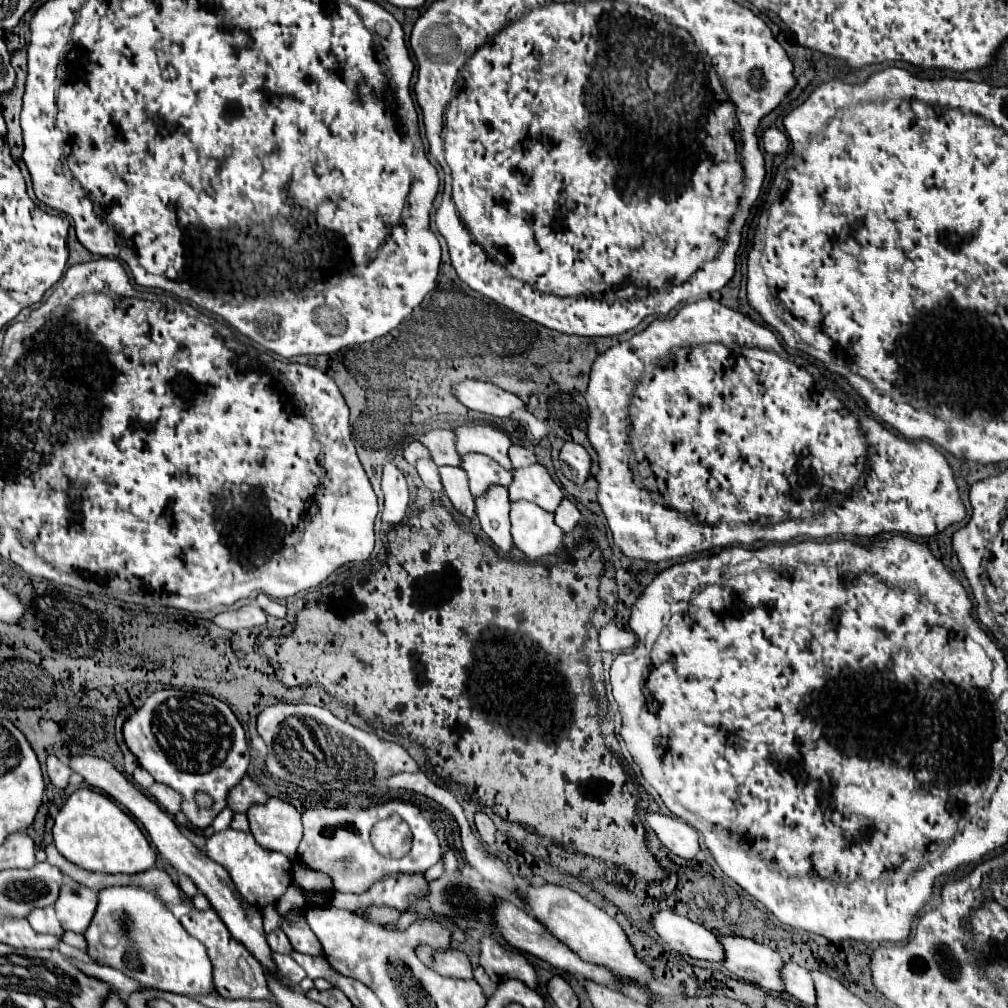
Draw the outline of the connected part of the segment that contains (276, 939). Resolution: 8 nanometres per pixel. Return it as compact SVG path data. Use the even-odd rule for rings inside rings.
M276 928L272 934L266 936L268 938L268 944L272 948L272 952L278 952L278 954L290 954L292 952L292 944L288 940L288 936L284 934L282 928Z

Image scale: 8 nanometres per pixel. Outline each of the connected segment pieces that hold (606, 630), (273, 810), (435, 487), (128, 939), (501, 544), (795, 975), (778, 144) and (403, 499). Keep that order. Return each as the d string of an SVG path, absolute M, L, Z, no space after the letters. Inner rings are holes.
M606 624L598 628L598 644L602 650L626 650L634 646L634 634L628 630L620 630L614 624Z
M270 798L264 806L252 806L252 810L248 810L248 820L252 836L262 848L288 854L292 860L296 858L302 840L302 822L300 812L292 804Z
M420 458L420 462L416 462L416 470L422 482L426 484L426 488L430 488L432 492L444 492L438 466L432 462L432 458Z
M112 886L100 890L96 914L84 936L88 942L86 952L96 964L116 968L142 986L184 996L220 998L214 986L212 962L206 946L196 942L196 938L192 938L172 914L172 910L158 896L144 888ZM106 936L110 936L112 944L104 944Z
M492 486L484 498L476 500L476 514L482 530L504 552L512 554L514 540L510 534L510 498L504 486Z
M788 962L780 970L780 978L782 978L786 994L794 996L800 1002L806 1002L806 1004L814 1006L814 998L816 998L814 996L814 986L812 986L812 978L810 978L806 968L802 968L794 962Z
M774 126L762 132L762 144L768 154L784 154L788 148L788 138Z
M388 462L384 466L382 492L384 492L382 520L388 522L388 524L398 524L406 516L408 500L410 500L410 490L408 490L404 474L392 462Z

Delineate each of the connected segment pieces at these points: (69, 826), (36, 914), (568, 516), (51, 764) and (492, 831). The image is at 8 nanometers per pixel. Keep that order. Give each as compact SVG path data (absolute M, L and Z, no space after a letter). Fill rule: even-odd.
M78 788L60 808L54 820L54 844L58 852L72 864L106 874L136 874L154 866L156 854L144 838L136 822L122 812L108 796L92 790Z
M52 906L48 908L36 908L28 914L28 922L32 924L32 928L40 934L56 934L56 936L62 936L62 926L60 922L56 920L56 912Z
M564 498L564 502L562 502L562 504L558 506L558 510L556 510L556 522L558 522L558 526L560 526L564 532L572 532L572 530L578 526L580 518L582 518L582 514L580 514L580 510L576 508L576 504L574 504L570 498Z
M48 756L48 760L46 760L46 772L48 772L48 776L50 776L50 782L52 782L56 788L66 788L68 778L70 778L70 774L72 774L70 766L64 764L64 762L60 762L56 756Z
M482 812L476 814L476 828L478 828L480 838L482 838L488 846L492 846L492 844L496 842L496 826L494 826L494 822L492 822L486 814L482 814Z

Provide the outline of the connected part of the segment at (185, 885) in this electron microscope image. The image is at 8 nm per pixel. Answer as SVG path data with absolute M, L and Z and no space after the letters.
M186 875L180 877L178 886L188 899L192 899L198 893L197 887Z

